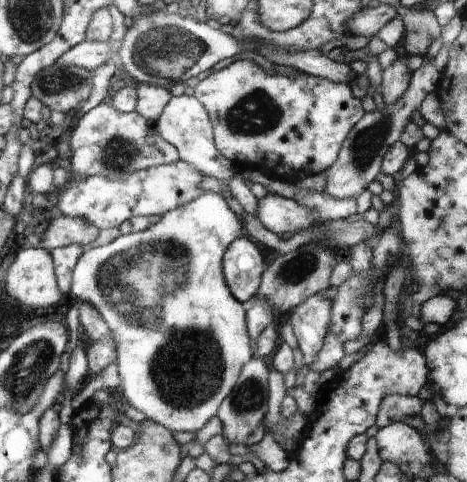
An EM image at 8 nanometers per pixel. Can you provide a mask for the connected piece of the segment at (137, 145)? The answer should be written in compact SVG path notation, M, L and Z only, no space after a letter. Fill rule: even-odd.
M110 104L92 108L72 132L73 178L84 180L92 175L122 181L133 172L158 165L171 165L180 160L179 152L158 134L155 121L149 121L135 110L118 112Z

